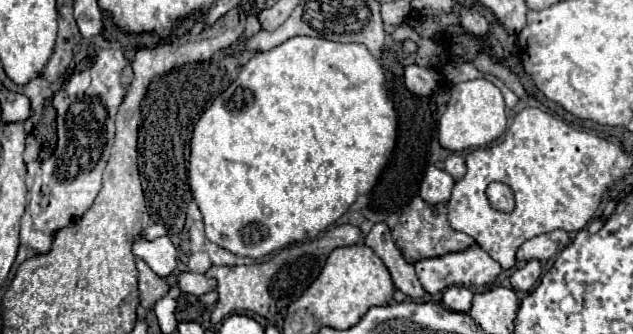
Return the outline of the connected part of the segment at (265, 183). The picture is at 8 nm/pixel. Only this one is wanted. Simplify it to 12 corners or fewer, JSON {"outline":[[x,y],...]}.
{"outline":[[362,44],[256,52],[200,116],[206,238],[262,258],[377,184]]}

